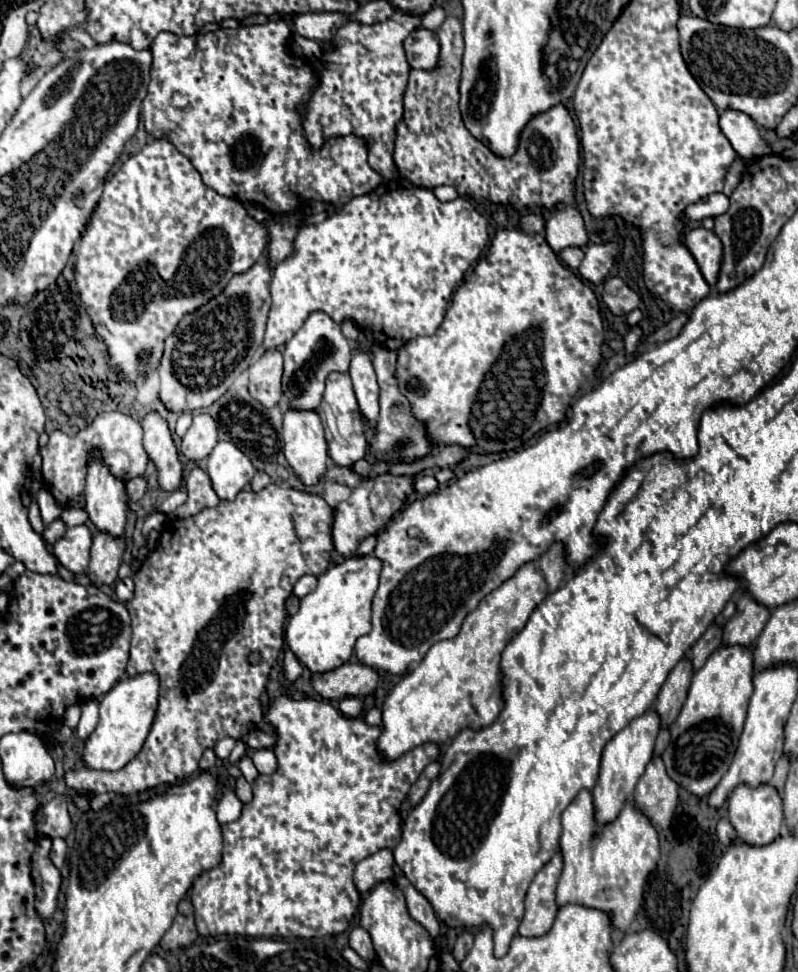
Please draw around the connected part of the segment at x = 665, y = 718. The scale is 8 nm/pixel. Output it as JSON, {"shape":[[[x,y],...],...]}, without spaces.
{"shape":[[[682,658],[668,674],[664,686],[660,688],[656,704],[654,704],[654,710],[662,718],[662,726],[670,726],[680,714],[680,708],[686,700],[692,676],[694,676],[694,668],[692,668],[690,658]]]}

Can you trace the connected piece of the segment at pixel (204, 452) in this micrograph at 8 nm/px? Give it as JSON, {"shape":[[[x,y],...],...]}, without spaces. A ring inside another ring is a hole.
{"shape":[[[194,414],[194,422],[182,438],[182,454],[194,462],[206,458],[218,442],[218,428],[210,414]]]}

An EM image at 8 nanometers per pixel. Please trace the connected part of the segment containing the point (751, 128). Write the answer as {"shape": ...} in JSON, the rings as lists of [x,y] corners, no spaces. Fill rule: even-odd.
{"shape":[[[724,110],[718,124],[730,144],[738,148],[738,154],[742,158],[770,154],[770,146],[764,142],[758,126],[754,126],[754,120],[748,114],[738,110]]]}

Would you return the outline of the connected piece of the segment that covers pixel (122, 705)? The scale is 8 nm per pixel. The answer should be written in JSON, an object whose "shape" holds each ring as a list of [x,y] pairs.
{"shape":[[[142,672],[120,680],[100,700],[100,722],[84,742],[84,762],[88,768],[120,770],[140,752],[158,710],[158,690],[158,674]]]}

